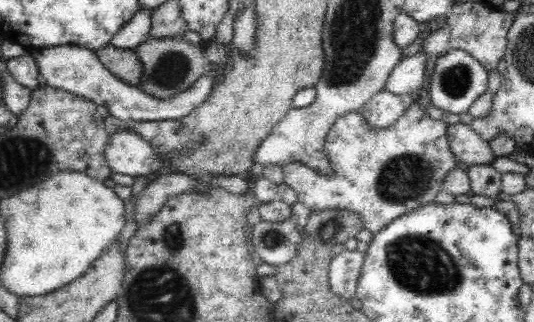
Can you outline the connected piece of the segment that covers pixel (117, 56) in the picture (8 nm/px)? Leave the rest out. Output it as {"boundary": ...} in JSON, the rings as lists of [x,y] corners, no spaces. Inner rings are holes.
{"boundary":[[[112,44],[96,50],[100,62],[120,80],[130,86],[138,86],[142,78],[142,62],[134,50],[116,48]]]}

